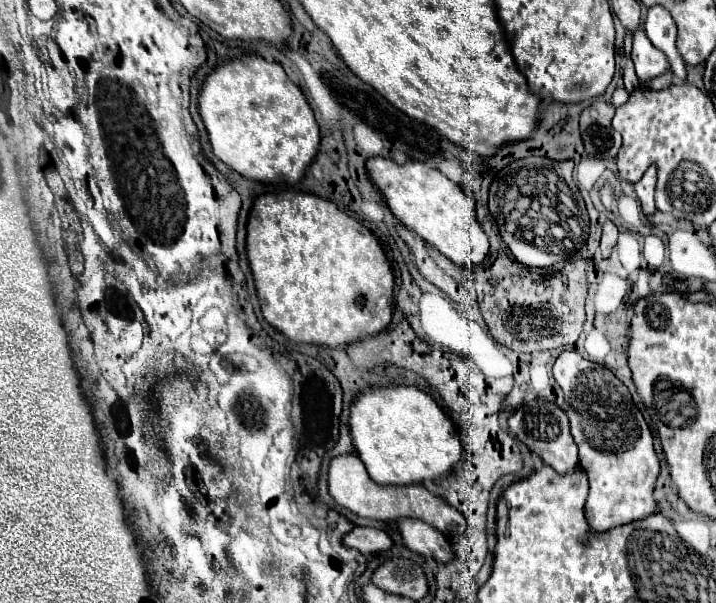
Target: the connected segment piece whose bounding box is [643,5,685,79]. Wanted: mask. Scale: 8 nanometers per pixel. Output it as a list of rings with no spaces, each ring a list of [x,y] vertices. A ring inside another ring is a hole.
[[[661,5],[649,7],[643,27],[645,27],[645,33],[647,33],[649,41],[651,41],[659,51],[663,51],[663,53],[667,55],[673,73],[675,73],[679,79],[685,79],[685,61],[681,59],[681,55],[679,55],[677,49],[675,49],[677,29],[675,29],[675,21],[673,21],[673,17],[669,15],[669,11],[667,11],[665,7],[661,7]]]

